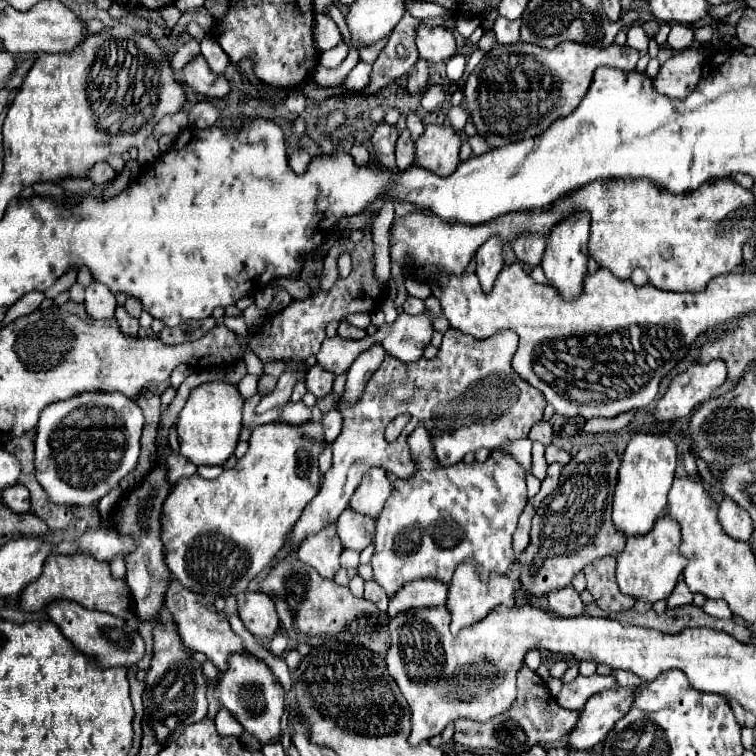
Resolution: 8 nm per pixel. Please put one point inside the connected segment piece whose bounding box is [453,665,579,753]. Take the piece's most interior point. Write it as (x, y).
(535, 718)

